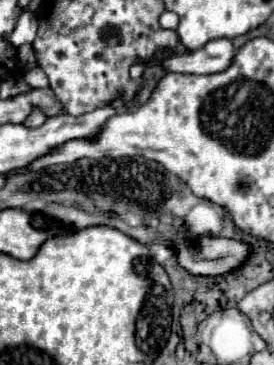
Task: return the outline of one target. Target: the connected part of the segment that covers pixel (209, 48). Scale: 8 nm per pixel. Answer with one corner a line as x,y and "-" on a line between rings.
214,39
208,41
198,51
186,51
186,53
172,53
164,65
174,73
220,73
230,67
232,59
236,55
236,49
232,45
232,39

